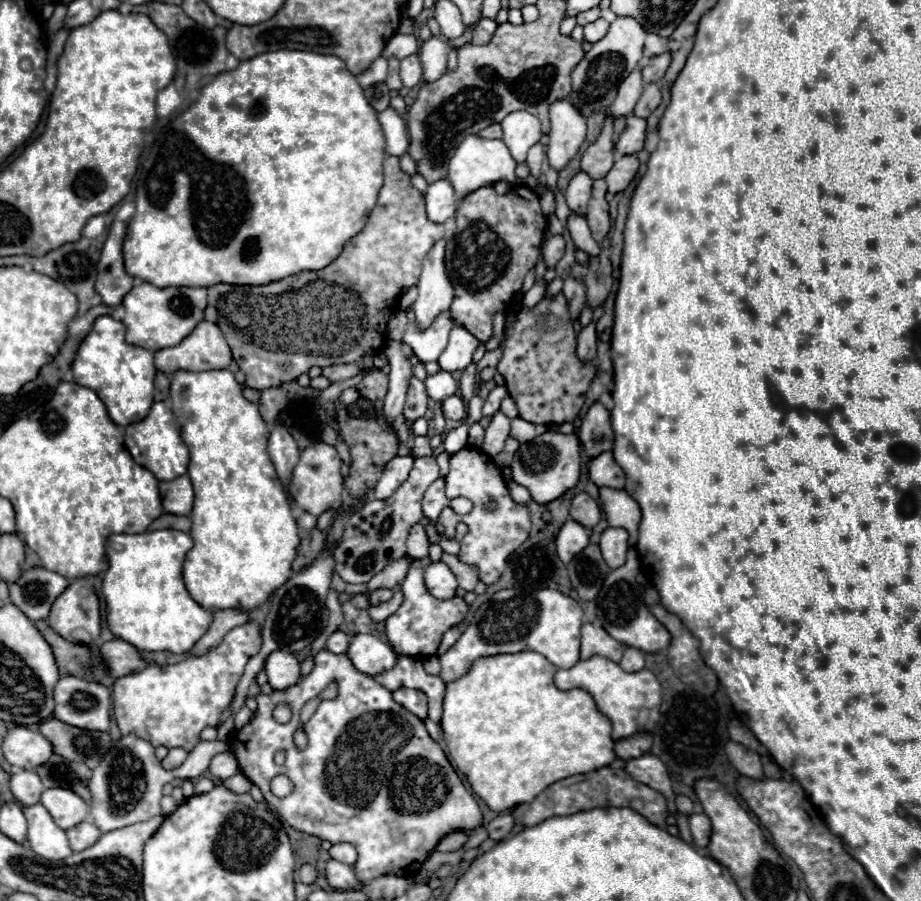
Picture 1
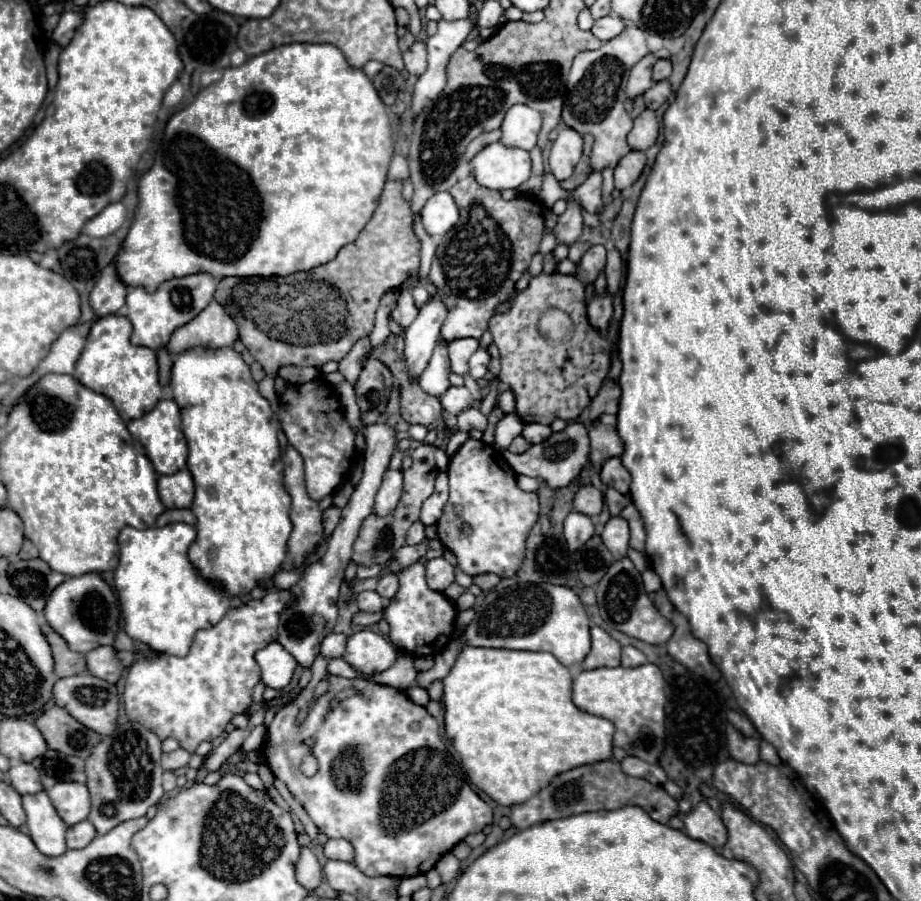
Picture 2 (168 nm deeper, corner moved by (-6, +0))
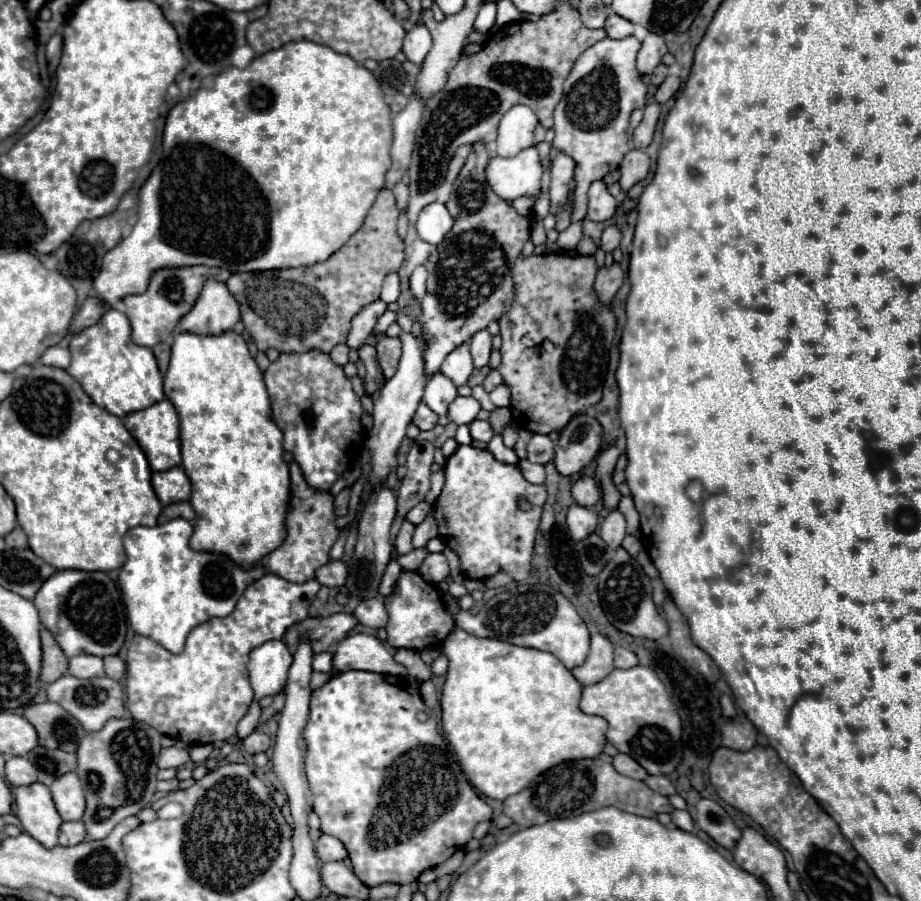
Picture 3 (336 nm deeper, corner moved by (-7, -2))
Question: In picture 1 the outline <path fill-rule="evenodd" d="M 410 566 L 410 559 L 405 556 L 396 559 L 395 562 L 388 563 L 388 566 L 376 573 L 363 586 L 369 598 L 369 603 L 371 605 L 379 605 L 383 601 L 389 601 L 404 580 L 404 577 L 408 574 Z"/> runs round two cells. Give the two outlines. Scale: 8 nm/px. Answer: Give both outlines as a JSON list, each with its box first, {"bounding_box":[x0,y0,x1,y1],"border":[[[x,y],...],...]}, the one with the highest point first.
[{"bounding_box":[363,556,410,592],"border":[[[407,556],[396,559],[395,562],[388,563],[388,566],[376,573],[363,587],[366,592],[381,588],[397,590],[408,574],[410,566],[410,559]]]},{"bounding_box":[366,588,395,605],"border":[[[388,588],[375,589],[375,591],[366,592],[371,605],[379,605],[383,601],[389,601],[393,597],[395,590]]]}]

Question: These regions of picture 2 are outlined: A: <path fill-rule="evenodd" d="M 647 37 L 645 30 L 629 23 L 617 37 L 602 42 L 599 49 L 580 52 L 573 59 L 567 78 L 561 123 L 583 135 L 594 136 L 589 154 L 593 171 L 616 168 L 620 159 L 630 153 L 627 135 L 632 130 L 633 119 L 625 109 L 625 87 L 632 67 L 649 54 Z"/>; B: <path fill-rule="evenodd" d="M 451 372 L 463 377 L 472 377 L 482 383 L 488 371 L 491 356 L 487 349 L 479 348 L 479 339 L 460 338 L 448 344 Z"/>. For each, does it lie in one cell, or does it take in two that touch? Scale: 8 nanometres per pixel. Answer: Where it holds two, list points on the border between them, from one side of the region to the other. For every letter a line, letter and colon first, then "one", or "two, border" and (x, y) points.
A: one
B: two, border (478, 347), (469, 357), (468, 375)

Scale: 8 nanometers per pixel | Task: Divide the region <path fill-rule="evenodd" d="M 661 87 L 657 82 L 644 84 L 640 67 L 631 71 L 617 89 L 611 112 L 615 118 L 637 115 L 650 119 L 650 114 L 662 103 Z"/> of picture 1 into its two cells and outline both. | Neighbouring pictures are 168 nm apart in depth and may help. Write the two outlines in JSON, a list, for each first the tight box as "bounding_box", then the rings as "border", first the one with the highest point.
[{"bounding_box":[611,67,645,118],"border":[[[640,67],[631,71],[621,85],[617,89],[617,95],[612,104],[611,112],[615,118],[620,116],[629,116],[633,114],[634,106],[642,96],[645,89],[644,80],[641,74]]]},{"bounding_box":[633,82,662,119],"border":[[[657,82],[645,84],[642,96],[634,106],[633,114],[640,118],[650,119],[650,114],[662,103],[661,87]]]}]

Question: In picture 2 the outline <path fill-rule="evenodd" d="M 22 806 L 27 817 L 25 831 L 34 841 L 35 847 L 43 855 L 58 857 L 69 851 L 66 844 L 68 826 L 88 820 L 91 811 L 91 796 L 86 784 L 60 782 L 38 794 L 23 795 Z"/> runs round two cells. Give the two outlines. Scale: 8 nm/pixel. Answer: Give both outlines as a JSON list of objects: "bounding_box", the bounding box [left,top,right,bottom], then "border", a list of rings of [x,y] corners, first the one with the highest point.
[{"bounding_box":[45,782,91,826],"border":[[[78,782],[55,783],[45,790],[50,802],[67,826],[88,820],[91,796],[86,784]]]},{"bounding_box":[22,791,69,857],"border":[[[45,791],[23,795],[22,806],[26,812],[25,831],[43,855],[58,857],[69,851],[66,844],[68,826],[54,809]]]}]

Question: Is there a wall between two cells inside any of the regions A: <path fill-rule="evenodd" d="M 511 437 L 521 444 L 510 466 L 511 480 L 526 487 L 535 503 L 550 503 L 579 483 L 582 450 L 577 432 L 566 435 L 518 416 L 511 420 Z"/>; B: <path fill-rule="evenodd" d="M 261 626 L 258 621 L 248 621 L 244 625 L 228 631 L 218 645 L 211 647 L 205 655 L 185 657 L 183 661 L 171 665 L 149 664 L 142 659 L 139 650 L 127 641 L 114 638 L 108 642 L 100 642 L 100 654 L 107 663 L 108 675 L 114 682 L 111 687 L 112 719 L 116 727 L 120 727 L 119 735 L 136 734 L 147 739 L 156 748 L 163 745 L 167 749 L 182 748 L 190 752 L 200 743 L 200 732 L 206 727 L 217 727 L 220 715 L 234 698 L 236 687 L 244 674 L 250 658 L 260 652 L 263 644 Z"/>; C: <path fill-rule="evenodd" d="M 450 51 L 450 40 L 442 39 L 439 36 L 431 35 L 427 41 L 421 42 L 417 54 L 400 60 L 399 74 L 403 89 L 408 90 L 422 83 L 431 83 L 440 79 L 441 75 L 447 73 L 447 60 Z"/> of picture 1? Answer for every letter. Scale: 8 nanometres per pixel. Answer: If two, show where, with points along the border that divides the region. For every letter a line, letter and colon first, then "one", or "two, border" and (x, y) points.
A: two, border (549, 429), (535, 436), (521, 444)
B: two, border (149, 664), (140, 670), (124, 674), (114, 681)
C: two, border (417, 54), (422, 69), (422, 82)

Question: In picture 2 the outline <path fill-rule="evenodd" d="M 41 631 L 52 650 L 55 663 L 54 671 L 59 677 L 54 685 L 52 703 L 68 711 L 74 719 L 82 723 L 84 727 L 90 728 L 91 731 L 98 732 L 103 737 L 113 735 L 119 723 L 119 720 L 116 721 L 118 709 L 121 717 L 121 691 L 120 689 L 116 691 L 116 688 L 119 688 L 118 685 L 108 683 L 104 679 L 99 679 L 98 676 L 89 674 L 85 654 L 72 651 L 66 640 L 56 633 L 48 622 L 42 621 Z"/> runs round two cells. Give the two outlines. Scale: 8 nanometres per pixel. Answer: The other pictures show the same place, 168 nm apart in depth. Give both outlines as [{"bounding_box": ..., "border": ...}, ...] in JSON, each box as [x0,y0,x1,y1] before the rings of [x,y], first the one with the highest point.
[{"bounding_box":[41,621,88,678],"border":[[[42,621],[41,631],[52,650],[55,663],[54,671],[59,678],[88,673],[85,654],[72,651],[66,640],[56,633],[48,622]]]},{"bounding_box":[52,674,121,737],"border":[[[79,674],[70,677],[59,678],[54,685],[52,703],[68,711],[74,719],[88,727],[91,731],[98,732],[103,737],[109,737],[117,729],[119,720],[118,709],[121,717],[120,689],[118,685],[108,683],[104,679],[92,674]]]}]

